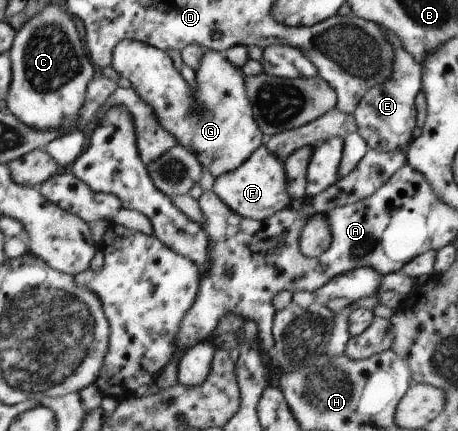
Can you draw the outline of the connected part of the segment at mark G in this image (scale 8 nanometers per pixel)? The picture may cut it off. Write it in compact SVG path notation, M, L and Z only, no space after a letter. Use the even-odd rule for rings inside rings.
M126 39L118 44L113 52L111 66L129 80L134 90L140 93L140 98L144 102L148 102L154 108L160 124L178 140L178 144L182 144L188 150L194 150L198 154L200 162L216 178L238 170L267 140L263 129L260 128L259 121L254 116L244 74L221 51L208 50L200 62L200 68L195 69L198 90L192 90L188 86L187 80L184 80L182 73L174 68L174 62L165 50L142 41Z

